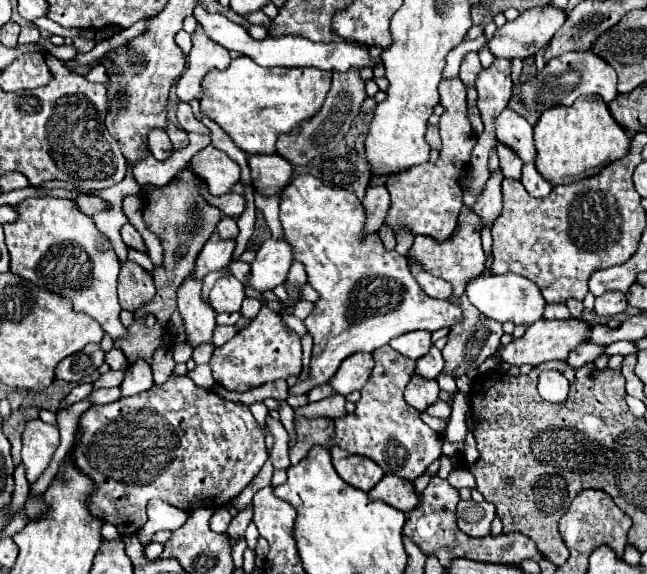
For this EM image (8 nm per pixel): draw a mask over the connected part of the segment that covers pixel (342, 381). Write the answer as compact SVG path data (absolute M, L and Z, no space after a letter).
M353 353L347 361L341 363L335 377L329 381L335 393L349 395L353 391L361 391L367 383L373 369L373 357L369 353Z

